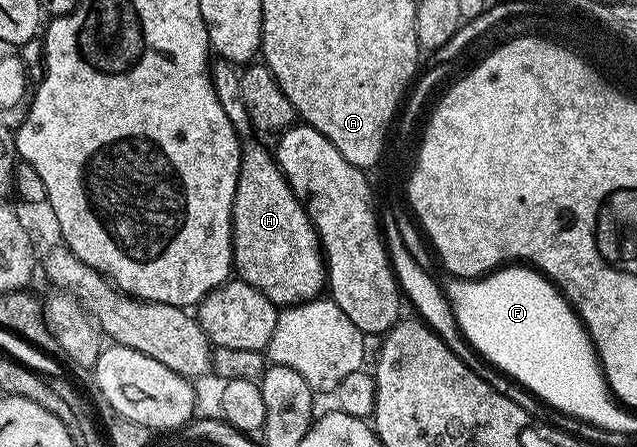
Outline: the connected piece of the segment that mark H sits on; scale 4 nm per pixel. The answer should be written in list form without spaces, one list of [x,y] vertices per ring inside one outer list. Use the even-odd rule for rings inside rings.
[[[246,142],[241,148],[241,168],[233,202],[233,269],[236,278],[266,295],[279,309],[318,298],[327,287],[327,256],[315,225],[295,197],[274,152],[261,143]]]

